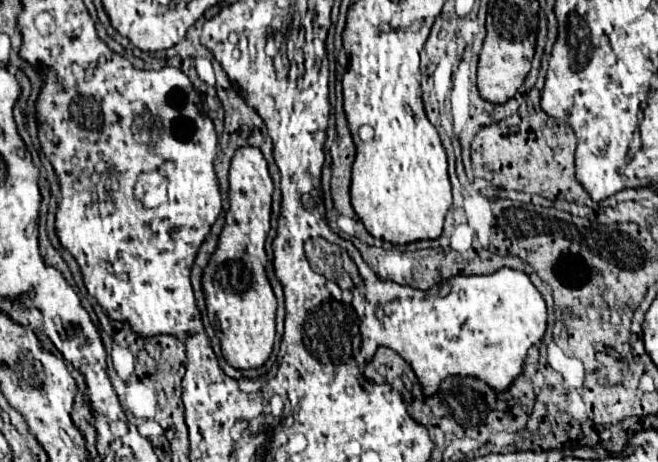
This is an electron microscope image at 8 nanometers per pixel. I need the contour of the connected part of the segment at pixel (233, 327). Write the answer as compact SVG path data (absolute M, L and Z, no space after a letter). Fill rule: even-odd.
M243 146L235 152L229 170L229 212L219 236L217 250L203 272L203 290L209 320L221 340L229 366L237 370L261 368L273 350L277 300L265 274L265 238L271 228L273 180L261 150Z

